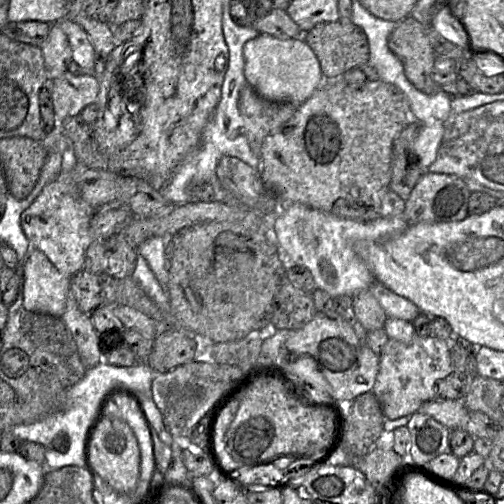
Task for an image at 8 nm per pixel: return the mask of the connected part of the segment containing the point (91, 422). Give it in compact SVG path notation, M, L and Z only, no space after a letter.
M102 361L93 368L87 368L85 376L73 387L67 389L61 410L27 424L19 424L9 432L20 440L42 445L45 449L47 470L66 466L87 467L87 441L89 434L102 414L107 400L119 392L152 397L152 382L155 372L146 361L139 361L130 367L117 367Z

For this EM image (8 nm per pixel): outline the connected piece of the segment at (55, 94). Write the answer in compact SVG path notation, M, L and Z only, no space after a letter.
M66 71L58 78L49 80L55 116L58 122L79 116L84 107L96 100L99 82L94 73L73 75Z

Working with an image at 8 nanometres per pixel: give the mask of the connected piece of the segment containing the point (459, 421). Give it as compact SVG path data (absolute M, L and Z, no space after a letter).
M435 397L421 405L417 412L425 413L446 426L449 430L463 429L468 422L469 410L463 400Z

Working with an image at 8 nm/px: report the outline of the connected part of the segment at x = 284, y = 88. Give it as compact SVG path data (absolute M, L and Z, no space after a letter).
M260 33L243 48L247 84L263 98L300 105L324 83L320 62L311 47L300 38L280 39Z

